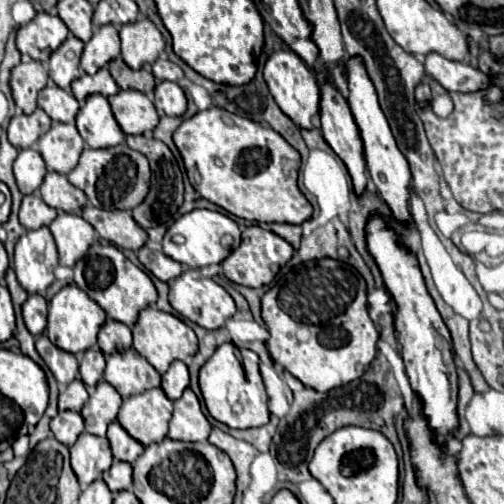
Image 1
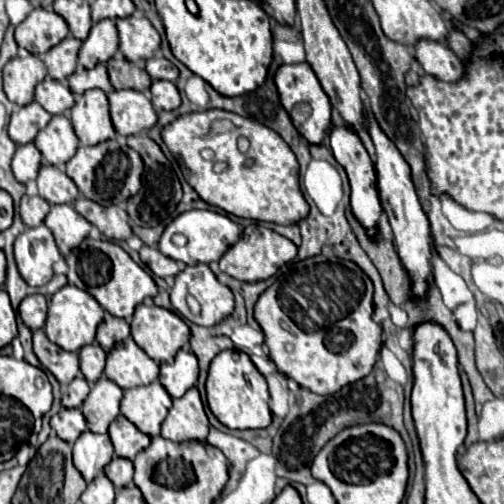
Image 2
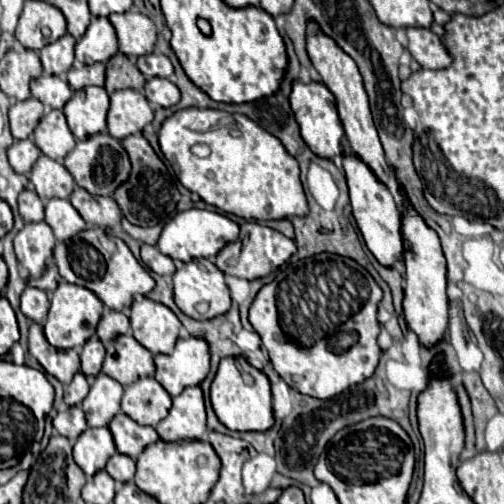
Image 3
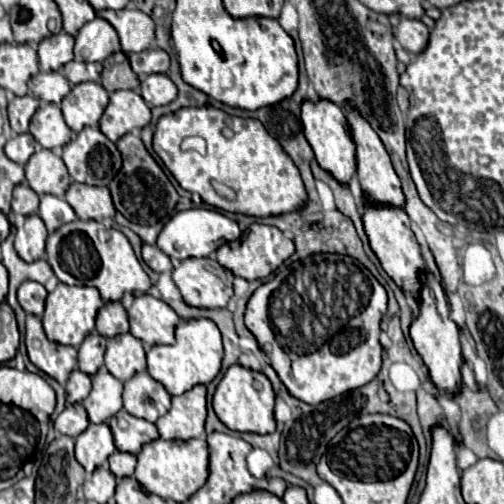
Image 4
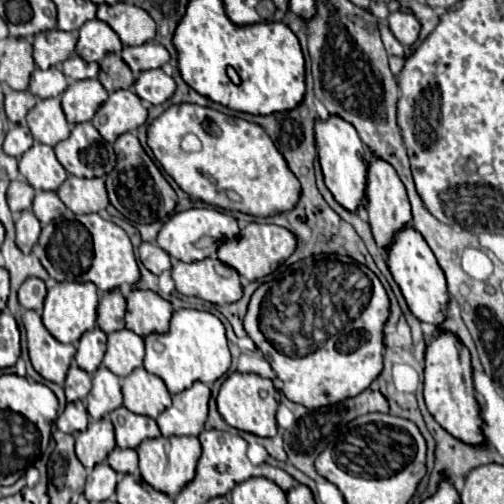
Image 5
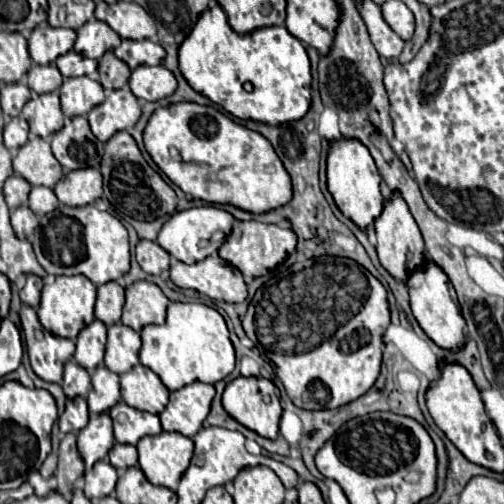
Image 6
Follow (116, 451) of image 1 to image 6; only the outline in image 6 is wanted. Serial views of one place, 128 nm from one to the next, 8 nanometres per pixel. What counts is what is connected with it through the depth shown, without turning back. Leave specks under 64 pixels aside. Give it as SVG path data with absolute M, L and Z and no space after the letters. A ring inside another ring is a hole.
M122 400L110 410L110 418L114 420L114 438L122 444L136 444L142 436L162 432L156 414L136 410Z

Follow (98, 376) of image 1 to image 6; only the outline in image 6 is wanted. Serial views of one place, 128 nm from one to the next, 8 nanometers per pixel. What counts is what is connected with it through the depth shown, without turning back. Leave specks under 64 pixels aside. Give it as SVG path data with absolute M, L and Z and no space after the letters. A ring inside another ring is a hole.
M94 318L94 322L84 326L76 338L74 362L92 374L94 368L104 358L104 344L106 344L106 324Z

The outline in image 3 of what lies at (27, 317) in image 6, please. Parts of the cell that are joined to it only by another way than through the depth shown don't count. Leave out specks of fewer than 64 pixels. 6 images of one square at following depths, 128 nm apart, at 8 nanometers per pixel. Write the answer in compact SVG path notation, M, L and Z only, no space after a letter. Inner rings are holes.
M36 322L30 324L28 350L40 362L40 366L48 374L58 378L64 386L68 386L72 382L72 376L80 370L78 352L76 350L58 350L52 344L48 344L42 326Z

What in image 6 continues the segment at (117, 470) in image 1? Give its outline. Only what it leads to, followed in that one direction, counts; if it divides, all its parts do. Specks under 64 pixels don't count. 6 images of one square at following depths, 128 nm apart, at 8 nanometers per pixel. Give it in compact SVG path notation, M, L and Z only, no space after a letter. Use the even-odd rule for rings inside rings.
M114 444L110 450L110 464L114 468L130 468L138 464L138 450L132 444Z

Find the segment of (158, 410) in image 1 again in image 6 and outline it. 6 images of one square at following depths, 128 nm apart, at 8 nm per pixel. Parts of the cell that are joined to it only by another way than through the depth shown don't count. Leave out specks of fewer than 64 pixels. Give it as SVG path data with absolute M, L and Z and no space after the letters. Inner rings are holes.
M136 364L130 372L120 374L122 400L138 410L160 414L168 404L168 388L146 366Z

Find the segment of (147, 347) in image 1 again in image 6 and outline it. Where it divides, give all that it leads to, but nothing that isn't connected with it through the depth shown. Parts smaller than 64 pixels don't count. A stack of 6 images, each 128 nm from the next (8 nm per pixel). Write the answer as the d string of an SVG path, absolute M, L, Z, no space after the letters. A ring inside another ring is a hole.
M138 280L126 286L126 304L122 312L122 324L140 332L146 324L162 324L166 316L168 298L164 292L146 280Z

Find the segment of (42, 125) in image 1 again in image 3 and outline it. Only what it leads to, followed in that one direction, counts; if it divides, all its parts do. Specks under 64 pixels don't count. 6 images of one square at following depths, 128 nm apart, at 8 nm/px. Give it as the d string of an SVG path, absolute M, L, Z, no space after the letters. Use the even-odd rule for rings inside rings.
M28 98L28 100L12 104L10 110L8 110L12 136L16 140L30 138L30 134L36 128L38 120L42 118L42 114L44 114L44 104L40 100L36 100L36 98Z

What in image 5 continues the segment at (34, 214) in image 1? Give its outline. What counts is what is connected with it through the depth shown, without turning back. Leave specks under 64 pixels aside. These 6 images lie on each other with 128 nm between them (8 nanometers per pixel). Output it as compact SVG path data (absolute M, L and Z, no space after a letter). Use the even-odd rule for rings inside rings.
M12 180L12 184L8 186L8 206L10 206L10 210L12 212L30 210L32 196L34 196L34 188L28 182Z

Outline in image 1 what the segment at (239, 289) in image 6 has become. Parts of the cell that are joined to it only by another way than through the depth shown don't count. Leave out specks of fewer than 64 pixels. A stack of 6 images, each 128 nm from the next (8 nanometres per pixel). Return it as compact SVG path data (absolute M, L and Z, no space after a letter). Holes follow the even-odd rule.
M198 268L186 270L174 280L174 284L170 288L170 304L180 316L184 316L190 322L196 322L198 326L202 326L206 330L216 330L220 326L224 326L224 322L230 316L234 316L234 312L236 312L236 304L234 304L232 296L212 278L202 276L202 272Z

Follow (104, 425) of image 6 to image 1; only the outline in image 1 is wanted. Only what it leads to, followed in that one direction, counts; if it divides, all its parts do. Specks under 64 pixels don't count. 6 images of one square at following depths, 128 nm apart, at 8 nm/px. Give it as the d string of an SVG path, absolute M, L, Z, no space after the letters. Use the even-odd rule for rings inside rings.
M80 434L76 444L70 448L72 470L76 472L82 486L88 486L112 464L112 452L106 436Z

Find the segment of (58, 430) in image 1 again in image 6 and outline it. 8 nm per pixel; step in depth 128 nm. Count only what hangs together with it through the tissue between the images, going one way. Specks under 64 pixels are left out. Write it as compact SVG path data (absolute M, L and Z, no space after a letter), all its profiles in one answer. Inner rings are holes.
M80 396L66 400L66 410L58 418L58 424L60 424L62 432L76 434L78 430L82 430L88 424L88 404L86 404L86 400L80 398Z

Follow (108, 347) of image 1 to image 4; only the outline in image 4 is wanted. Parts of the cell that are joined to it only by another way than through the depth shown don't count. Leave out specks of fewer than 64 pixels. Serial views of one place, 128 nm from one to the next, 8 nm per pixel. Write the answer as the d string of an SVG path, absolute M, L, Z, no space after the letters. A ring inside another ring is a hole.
M120 300L104 302L104 306L98 310L96 316L96 330L106 338L128 332L128 316Z

